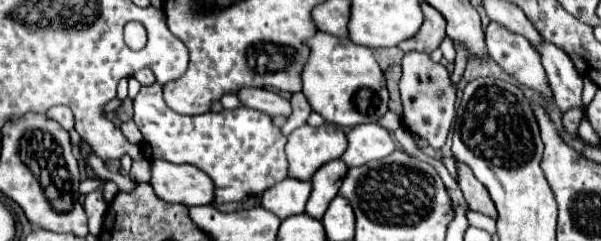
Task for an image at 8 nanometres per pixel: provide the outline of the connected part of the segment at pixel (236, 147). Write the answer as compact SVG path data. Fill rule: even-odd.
M161 85L141 87L135 97L135 123L143 133L141 151L145 159L163 159L171 163L189 163L201 169L215 183L215 203L237 203L247 195L261 195L265 189L287 177L285 143L271 123L271 117L255 109L235 109L203 115L179 115L163 101Z

